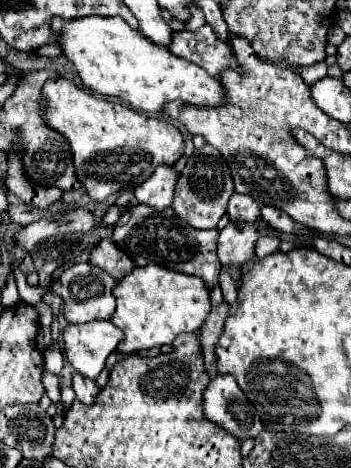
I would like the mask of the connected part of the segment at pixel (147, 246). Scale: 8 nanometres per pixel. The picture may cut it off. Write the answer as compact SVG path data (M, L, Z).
M143 204L129 208L115 226L113 240L127 248L135 266L157 264L169 270L177 270L183 274L195 274L205 280L207 288L213 288L219 282L219 258L215 256L215 240L219 230L195 230L185 220L179 220L171 208L153 210Z

